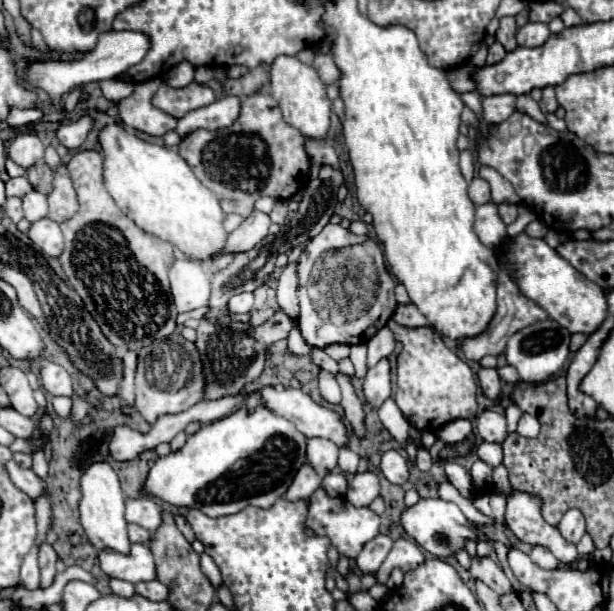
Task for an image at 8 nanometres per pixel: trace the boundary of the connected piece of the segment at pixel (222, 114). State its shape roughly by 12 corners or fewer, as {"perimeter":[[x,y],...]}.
{"perimeter":[[228,95],[190,111],[174,131],[230,127],[240,115],[240,99]]}

